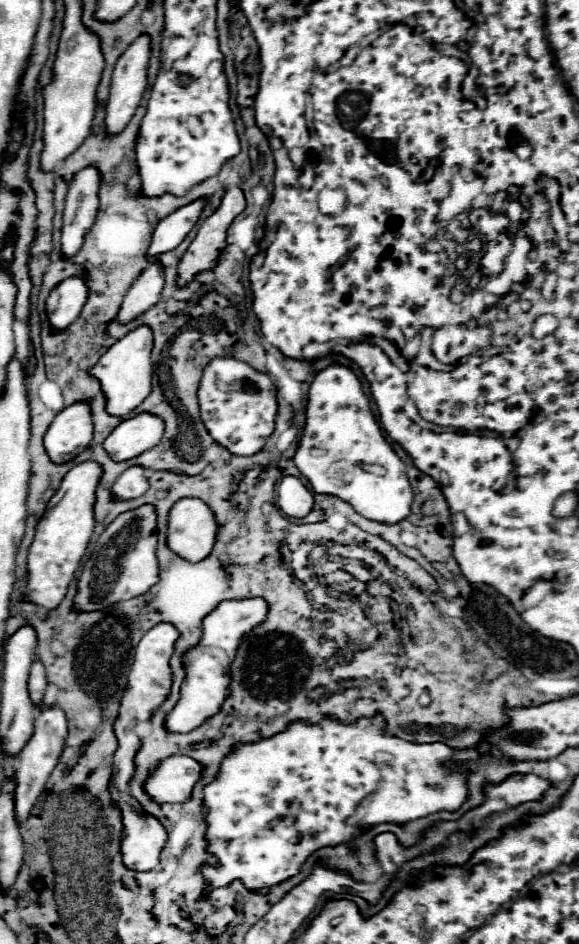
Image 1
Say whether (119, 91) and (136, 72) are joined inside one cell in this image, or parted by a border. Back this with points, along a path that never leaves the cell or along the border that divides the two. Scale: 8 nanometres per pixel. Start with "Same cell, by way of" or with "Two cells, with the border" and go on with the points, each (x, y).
Same cell, by way of (126, 81)

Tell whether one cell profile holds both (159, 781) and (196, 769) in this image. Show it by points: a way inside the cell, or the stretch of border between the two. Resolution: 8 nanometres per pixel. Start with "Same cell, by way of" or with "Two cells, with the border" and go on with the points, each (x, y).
Same cell, by way of (189, 778)

